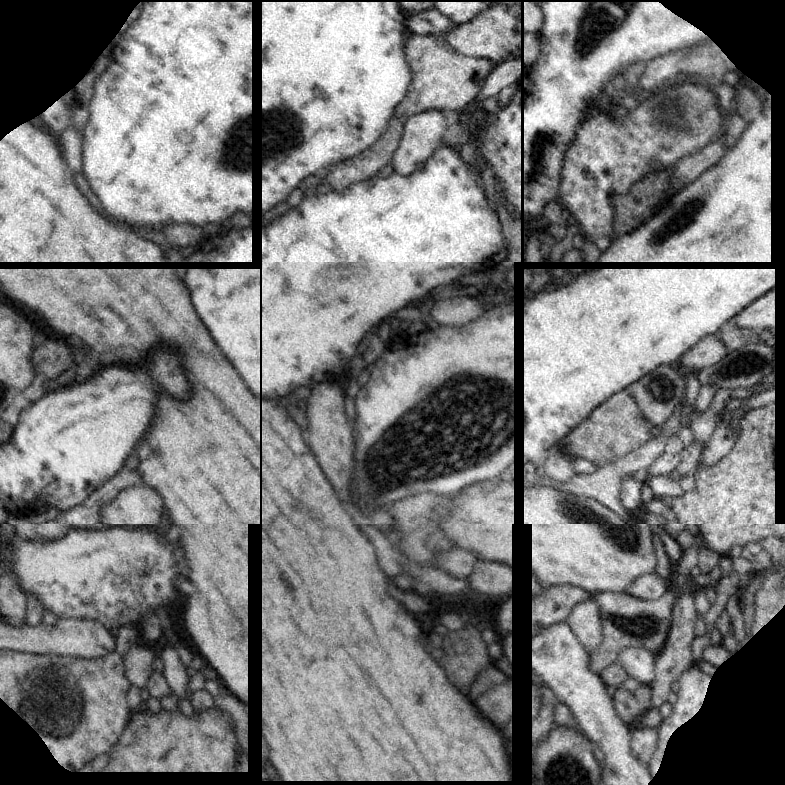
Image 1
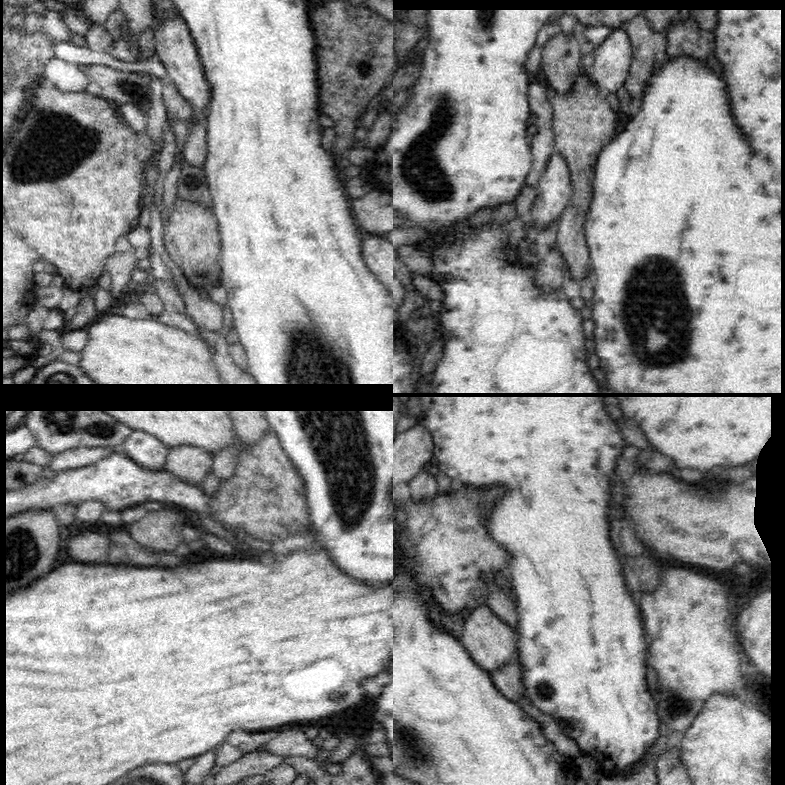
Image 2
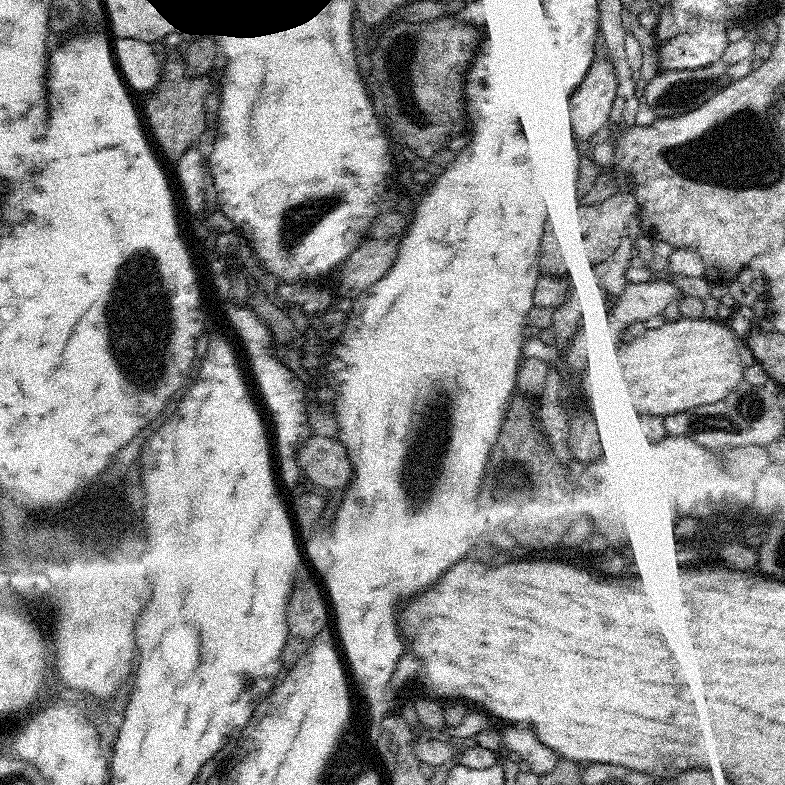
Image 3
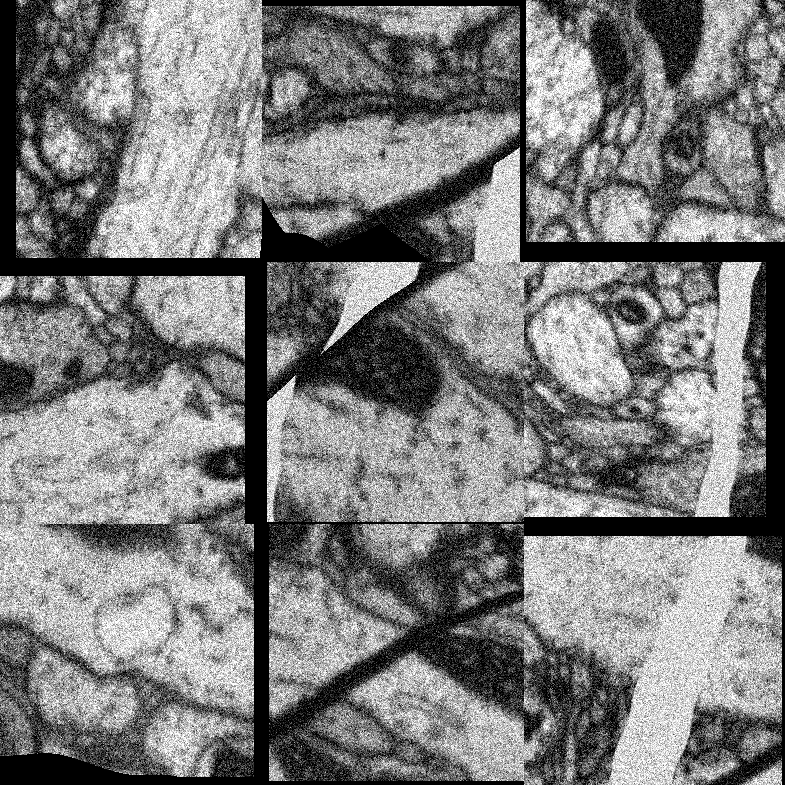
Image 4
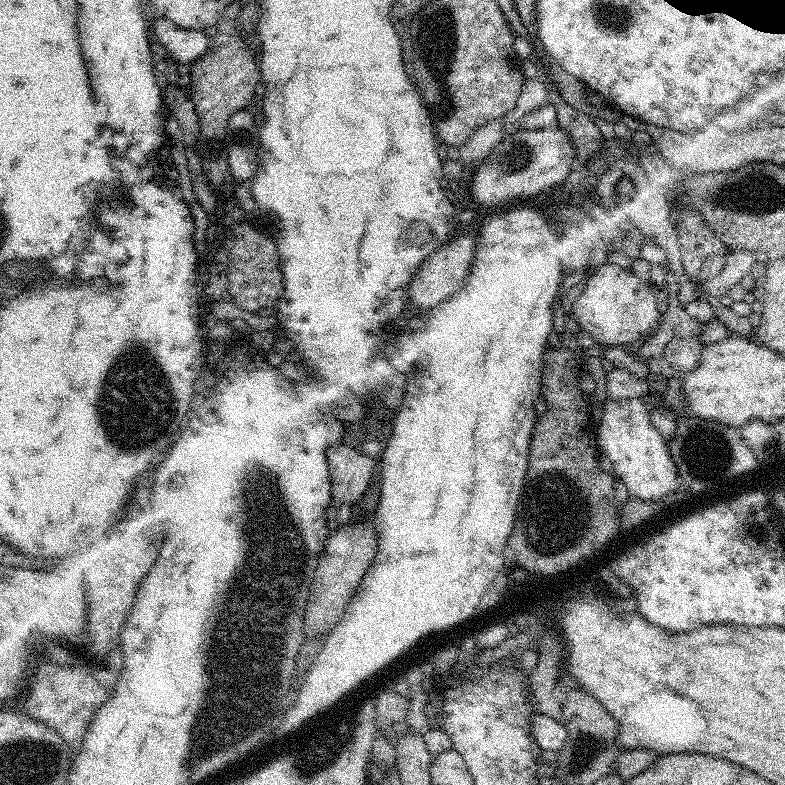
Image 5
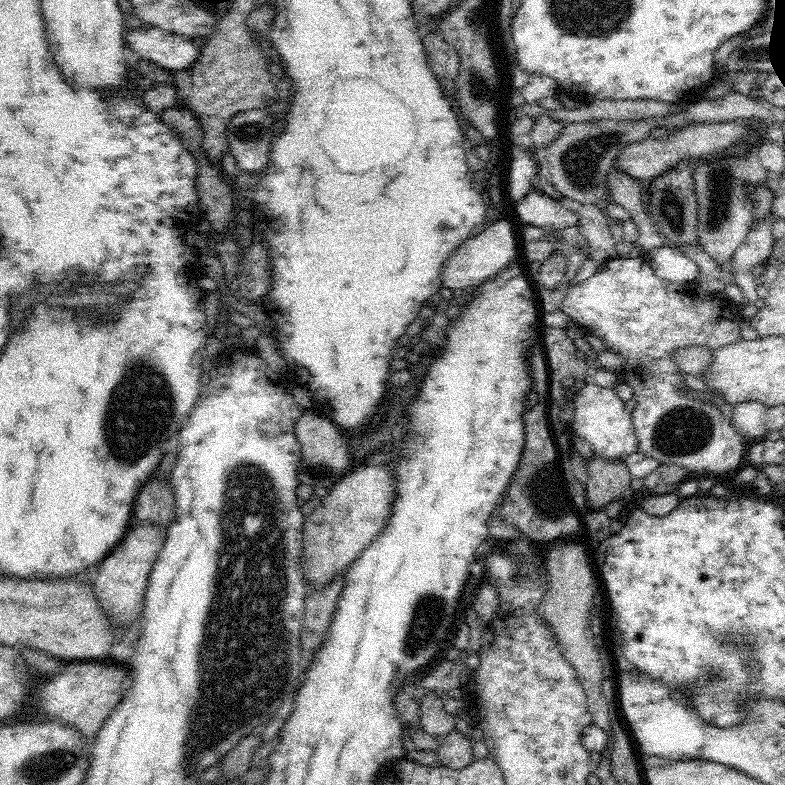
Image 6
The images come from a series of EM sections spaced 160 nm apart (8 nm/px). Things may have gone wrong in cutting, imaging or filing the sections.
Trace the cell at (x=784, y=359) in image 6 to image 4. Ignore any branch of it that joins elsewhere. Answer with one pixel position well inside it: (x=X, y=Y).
(x=573, y=340)

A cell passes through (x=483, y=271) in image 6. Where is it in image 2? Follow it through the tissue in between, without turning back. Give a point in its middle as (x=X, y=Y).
(x=385, y=259)

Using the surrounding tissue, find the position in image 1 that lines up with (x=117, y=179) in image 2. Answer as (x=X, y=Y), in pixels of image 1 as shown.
(x=724, y=440)

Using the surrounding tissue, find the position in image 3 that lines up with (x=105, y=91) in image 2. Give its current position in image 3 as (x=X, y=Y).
(x=680, y=101)

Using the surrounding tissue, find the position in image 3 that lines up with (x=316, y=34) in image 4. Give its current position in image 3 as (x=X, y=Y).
(x=198, y=92)

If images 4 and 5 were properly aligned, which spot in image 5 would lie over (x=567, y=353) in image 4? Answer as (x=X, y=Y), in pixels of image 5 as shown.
(x=705, y=372)

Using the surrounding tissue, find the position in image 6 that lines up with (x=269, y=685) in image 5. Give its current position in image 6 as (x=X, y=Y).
(x=271, y=666)

